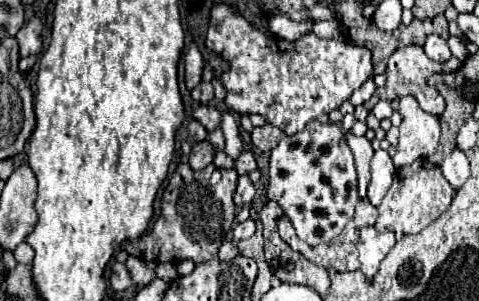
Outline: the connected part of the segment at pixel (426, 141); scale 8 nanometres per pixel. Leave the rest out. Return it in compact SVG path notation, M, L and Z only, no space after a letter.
M412 95L400 99L400 141L396 147L396 155L392 157L396 167L410 165L420 157L428 157L436 151L440 141L440 125L438 117L420 109L418 101Z

